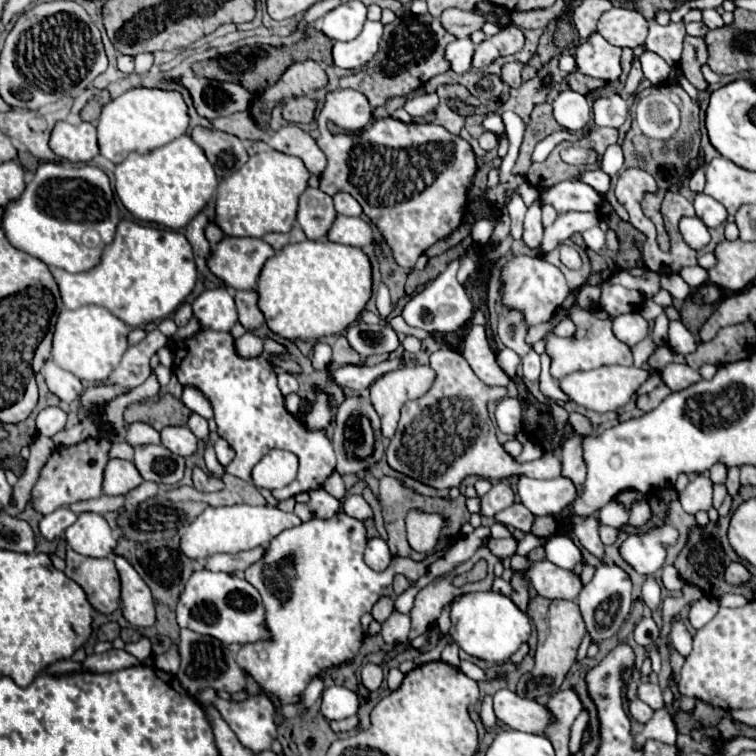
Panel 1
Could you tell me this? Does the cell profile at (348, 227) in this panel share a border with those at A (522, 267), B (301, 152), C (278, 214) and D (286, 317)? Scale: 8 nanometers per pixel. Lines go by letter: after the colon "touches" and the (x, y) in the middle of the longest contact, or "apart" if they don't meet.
A: apart
B: apart
C: apart
D: touches (343, 243)

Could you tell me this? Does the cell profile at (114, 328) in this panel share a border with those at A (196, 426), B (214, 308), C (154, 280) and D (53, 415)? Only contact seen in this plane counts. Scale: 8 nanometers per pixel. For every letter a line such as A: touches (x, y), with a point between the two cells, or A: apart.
A: apart
B: apart
C: touches (102, 307)
D: apart

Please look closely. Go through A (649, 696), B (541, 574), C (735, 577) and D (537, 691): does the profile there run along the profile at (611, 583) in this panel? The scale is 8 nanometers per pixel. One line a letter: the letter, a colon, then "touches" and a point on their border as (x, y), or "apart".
A: apart
B: touches (579, 593)
C: apart
D: touches (581, 616)

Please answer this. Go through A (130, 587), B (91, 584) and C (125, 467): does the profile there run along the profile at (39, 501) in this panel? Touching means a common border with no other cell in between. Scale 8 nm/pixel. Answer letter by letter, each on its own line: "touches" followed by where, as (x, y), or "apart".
A: apart
B: apart
C: touches (102, 476)

